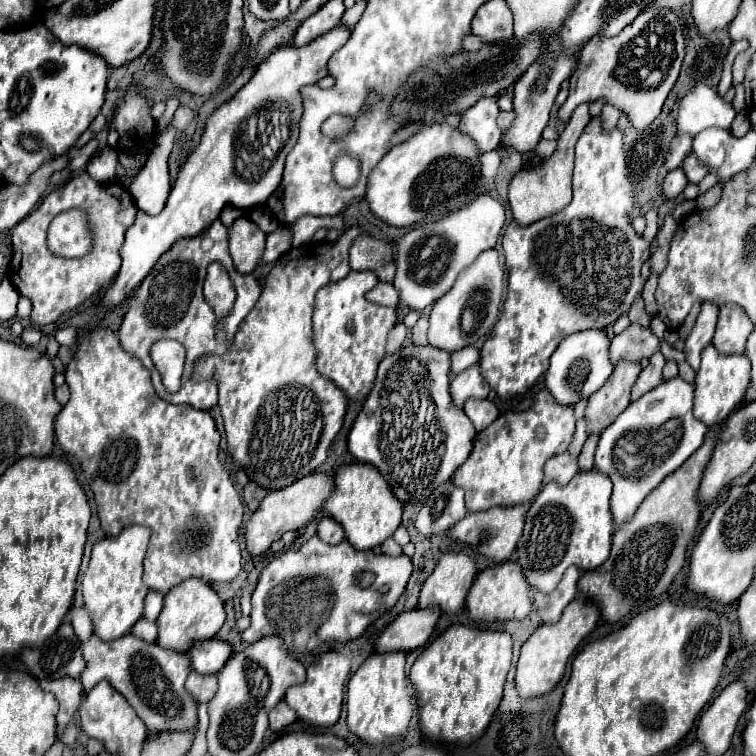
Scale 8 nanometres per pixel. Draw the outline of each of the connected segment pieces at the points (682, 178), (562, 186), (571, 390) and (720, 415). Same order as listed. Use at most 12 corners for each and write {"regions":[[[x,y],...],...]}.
{"regions":[[[680,167],[666,175],[664,197],[676,199],[688,179]],[[576,107],[550,159],[508,187],[512,215],[530,225],[572,199],[574,147],[588,125]],[[604,331],[568,335],[550,357],[546,389],[560,405],[612,375]],[[702,351],[694,415],[720,425],[746,395],[750,359]]]}

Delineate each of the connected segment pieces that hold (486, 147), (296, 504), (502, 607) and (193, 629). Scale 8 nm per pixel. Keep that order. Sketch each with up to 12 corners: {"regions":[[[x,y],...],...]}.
{"regions":[[[496,97],[480,99],[460,119],[480,153],[498,149]],[[306,475],[270,491],[244,529],[262,555],[322,511],[332,477]],[[516,561],[478,573],[466,597],[478,623],[524,619],[532,587]],[[186,579],[164,597],[156,643],[186,653],[226,619],[218,593]]]}

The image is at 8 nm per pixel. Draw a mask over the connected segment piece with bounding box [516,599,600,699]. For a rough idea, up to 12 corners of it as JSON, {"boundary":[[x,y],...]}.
{"boundary":[[574,599],[520,651],[516,691],[546,695],[594,631],[600,609]]}

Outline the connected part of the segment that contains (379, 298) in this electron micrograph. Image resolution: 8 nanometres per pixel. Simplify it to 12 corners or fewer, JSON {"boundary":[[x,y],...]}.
{"boundary":[[378,281],[366,299],[394,307],[398,293],[392,283]]}

